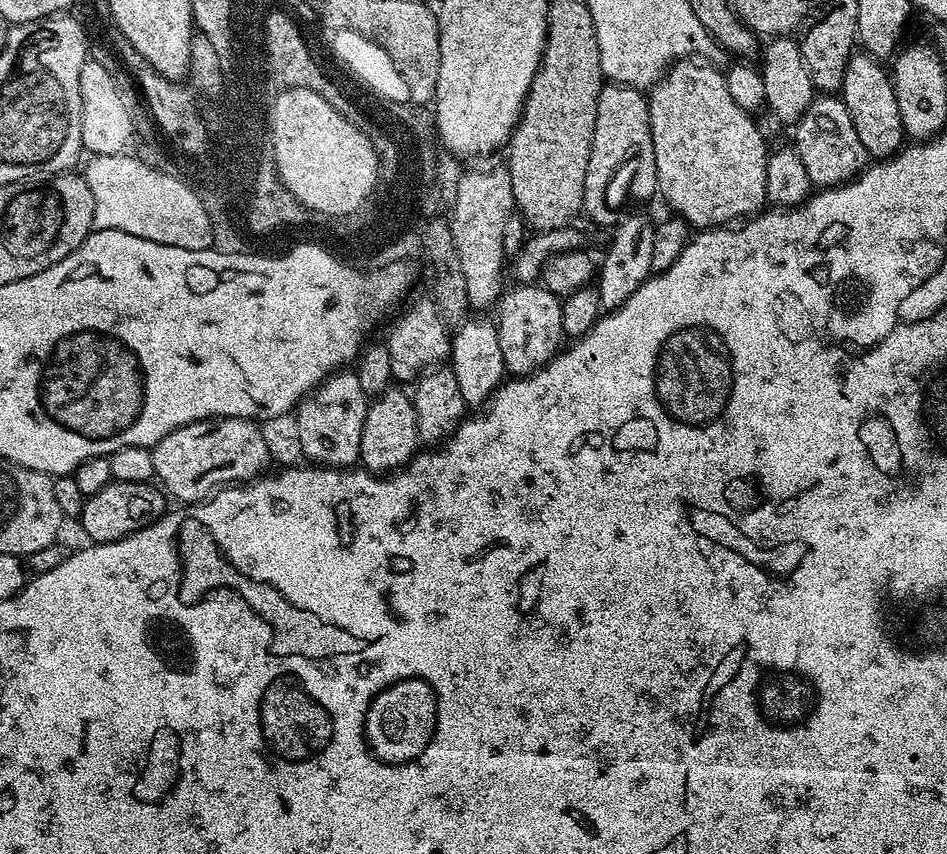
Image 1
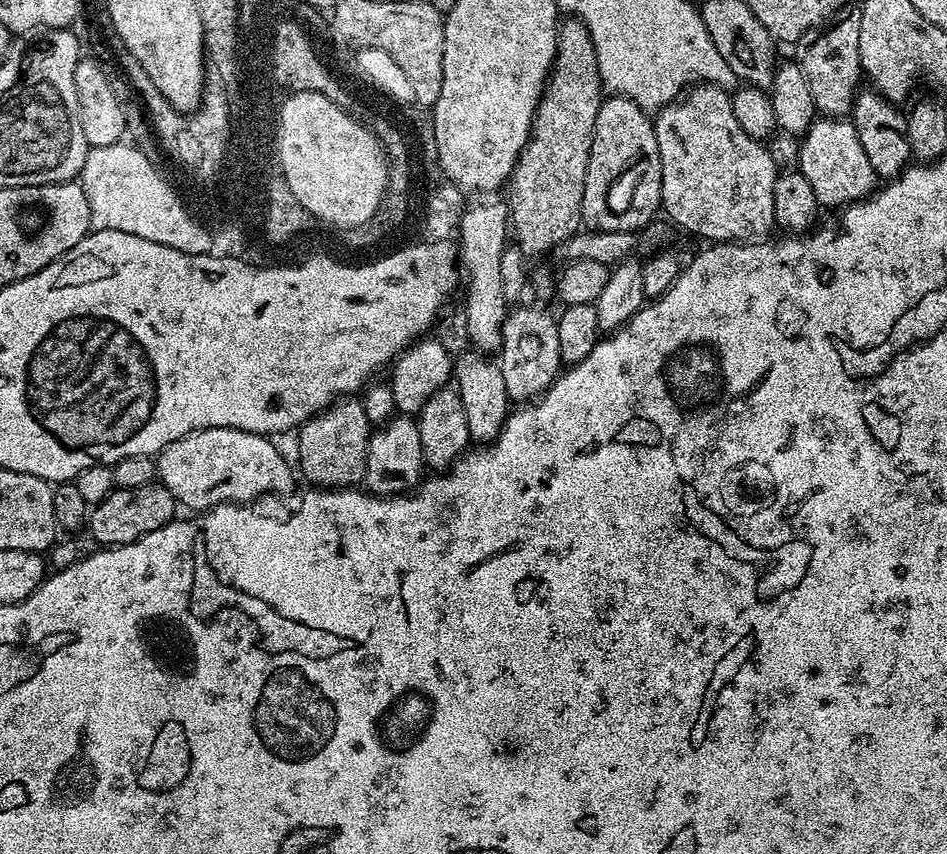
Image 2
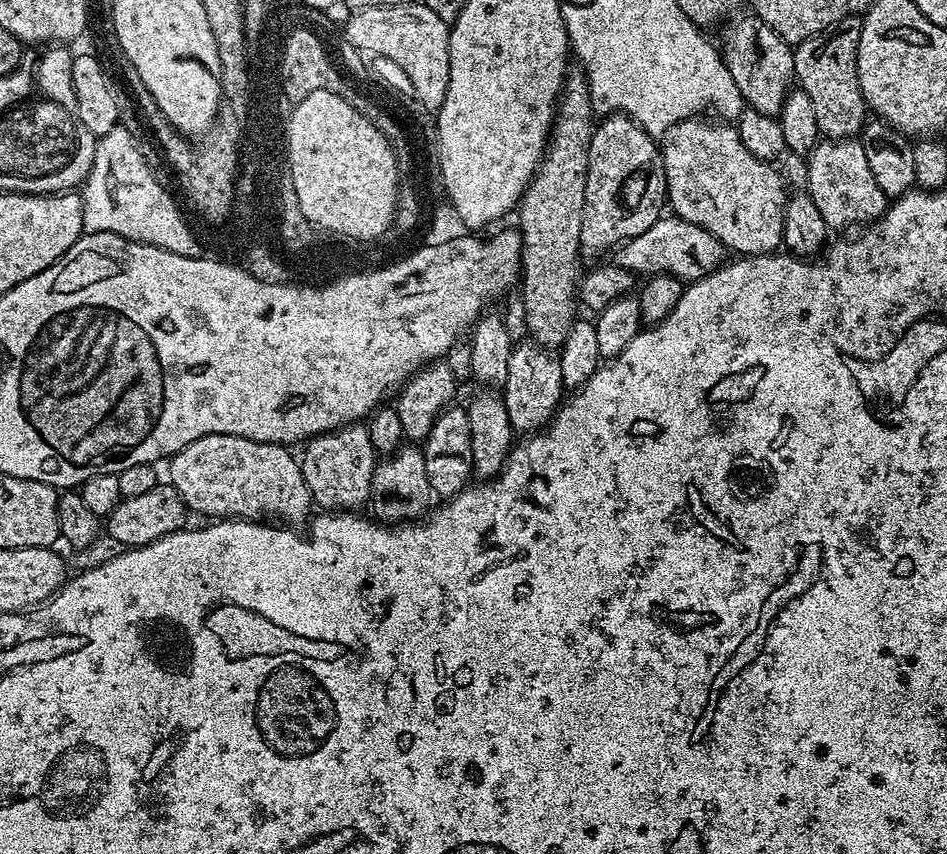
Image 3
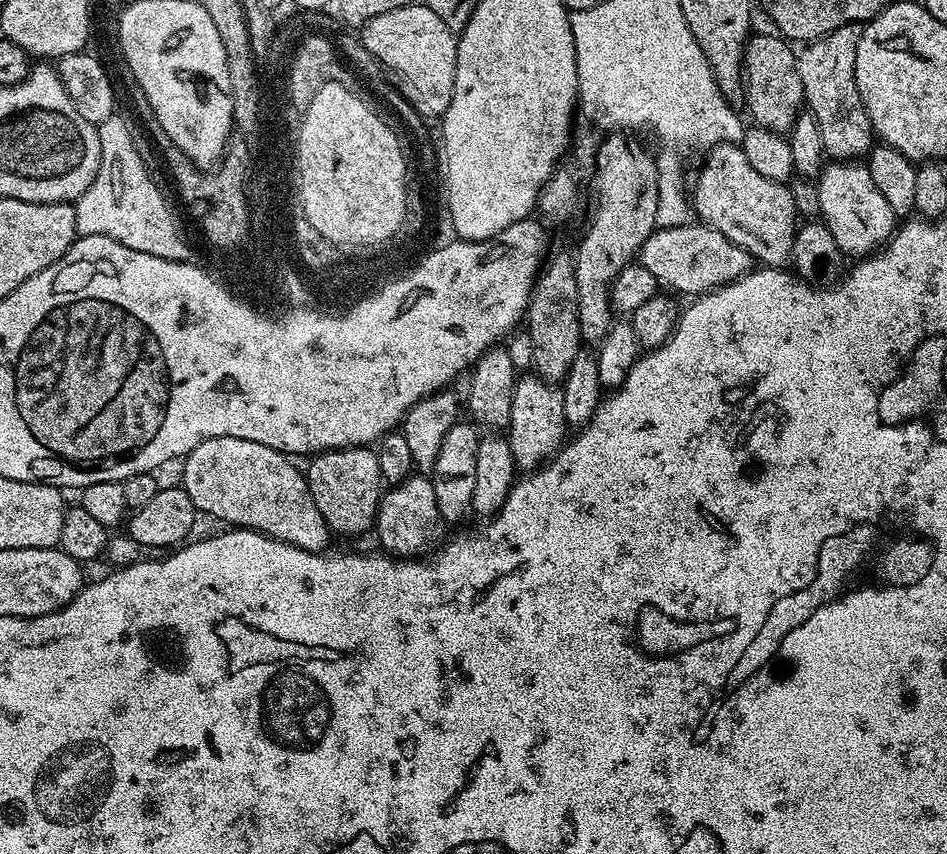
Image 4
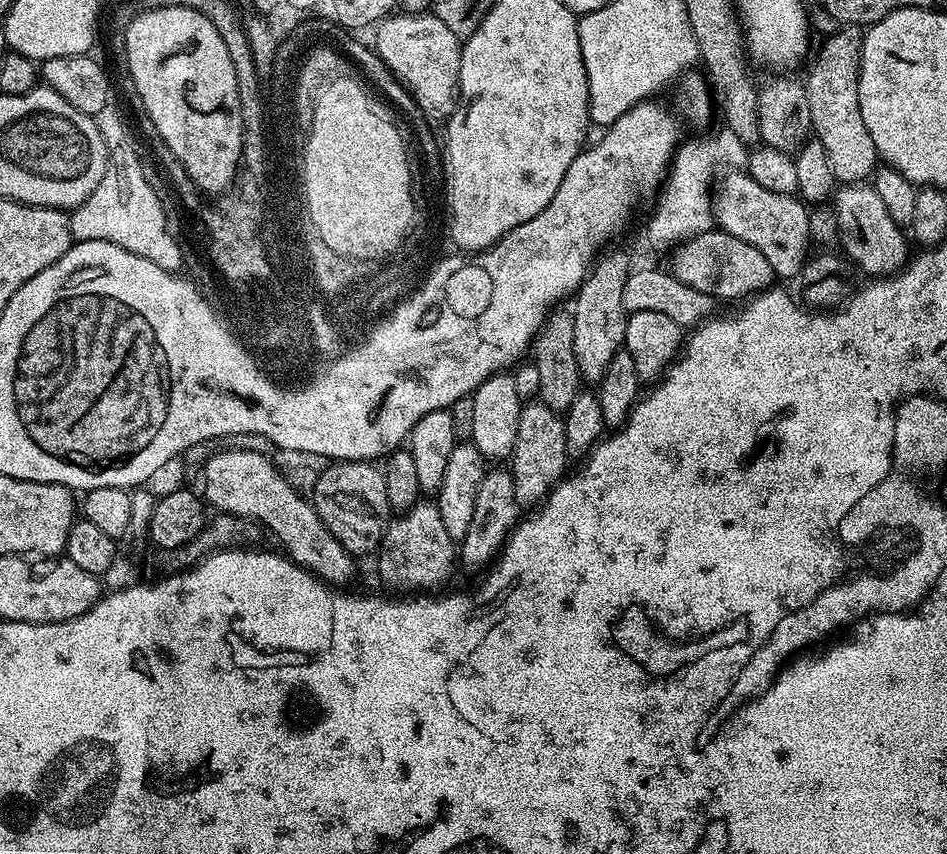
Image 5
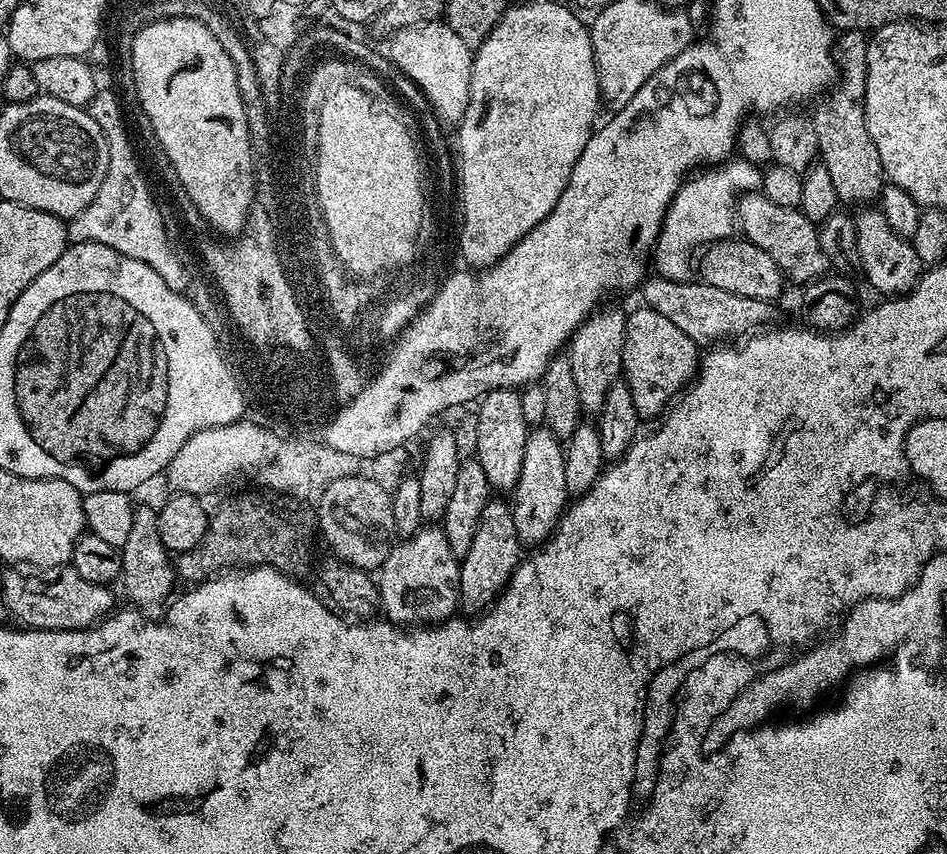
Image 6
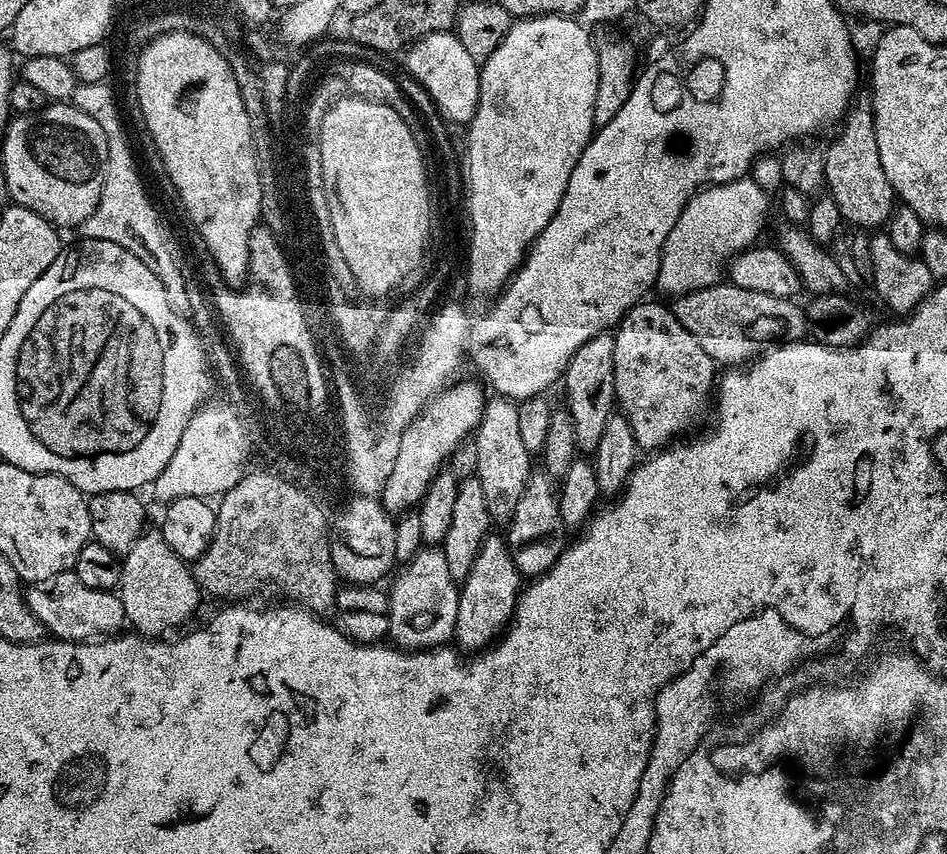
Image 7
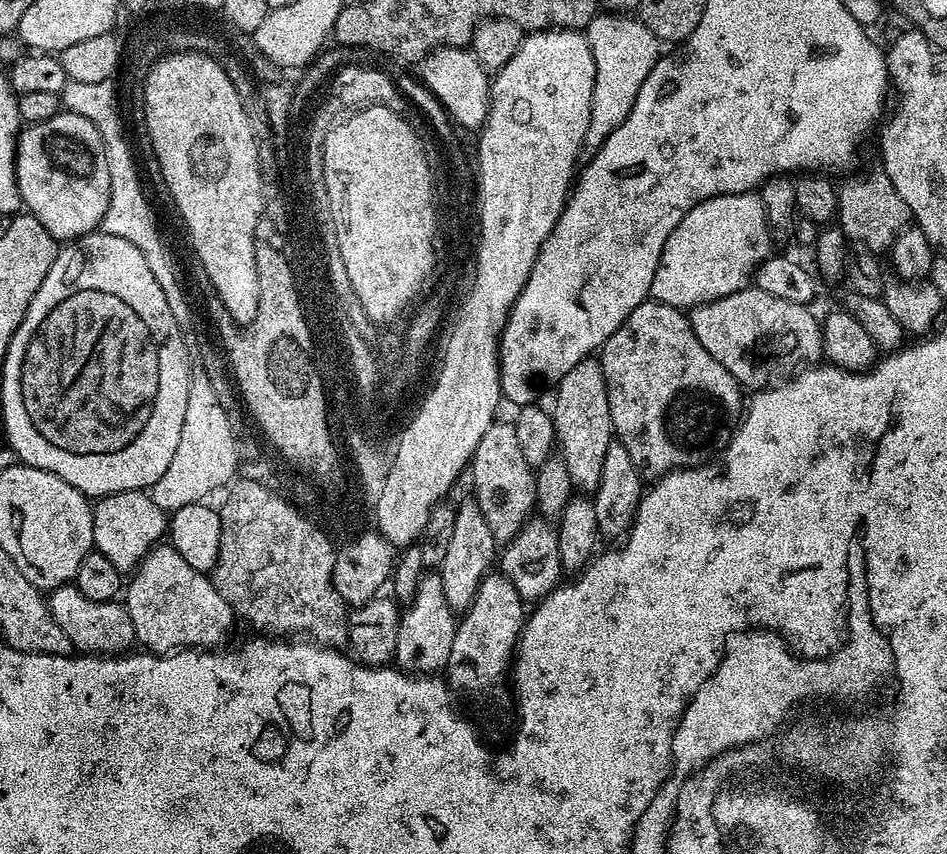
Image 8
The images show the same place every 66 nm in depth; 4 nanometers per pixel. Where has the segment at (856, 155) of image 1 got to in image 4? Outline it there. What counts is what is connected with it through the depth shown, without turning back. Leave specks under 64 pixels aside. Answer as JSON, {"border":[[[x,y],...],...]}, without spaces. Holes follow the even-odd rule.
{"border":[[[828,162],[815,181],[822,222],[830,230],[836,245],[848,258],[863,258],[892,239],[898,227],[898,217],[882,198],[870,170],[860,162]]]}

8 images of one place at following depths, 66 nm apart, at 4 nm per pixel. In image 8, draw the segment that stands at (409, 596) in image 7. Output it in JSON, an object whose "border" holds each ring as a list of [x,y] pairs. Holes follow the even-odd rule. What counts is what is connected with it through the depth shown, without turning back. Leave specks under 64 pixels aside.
{"border":[[[426,574],[418,582],[414,598],[401,611],[395,667],[413,674],[432,674],[437,671],[435,668],[447,669],[457,623],[457,613],[446,602],[446,594],[442,594],[442,578],[439,574]]]}

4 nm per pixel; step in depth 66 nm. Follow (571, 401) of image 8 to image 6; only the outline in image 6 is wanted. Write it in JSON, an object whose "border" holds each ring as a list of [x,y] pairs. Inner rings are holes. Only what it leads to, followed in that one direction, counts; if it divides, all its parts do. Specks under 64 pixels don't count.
{"border":[[[597,307],[588,319],[581,322],[571,340],[566,345],[566,355],[570,358],[570,371],[578,386],[578,402],[585,413],[599,413],[606,393],[616,380],[621,379],[624,363],[624,339],[626,338],[626,312],[620,308]]]}

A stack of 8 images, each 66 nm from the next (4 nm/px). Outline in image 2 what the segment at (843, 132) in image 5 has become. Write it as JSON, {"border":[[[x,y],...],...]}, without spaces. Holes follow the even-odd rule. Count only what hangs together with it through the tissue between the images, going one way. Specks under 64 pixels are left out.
{"border":[[[849,6],[837,12],[831,20],[806,30],[806,34],[802,34],[802,38],[794,45],[795,59],[802,74],[806,74],[810,94],[814,94],[814,106],[821,117],[844,118],[852,111],[852,103],[862,84],[858,30],[862,30],[859,7]]]}

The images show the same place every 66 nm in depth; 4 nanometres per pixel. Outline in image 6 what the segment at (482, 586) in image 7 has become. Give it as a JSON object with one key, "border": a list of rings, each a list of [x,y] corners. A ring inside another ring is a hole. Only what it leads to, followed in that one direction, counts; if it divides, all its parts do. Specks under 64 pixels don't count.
{"border":[[[490,498],[482,510],[478,530],[474,530],[474,540],[470,550],[460,560],[460,591],[458,600],[461,605],[472,610],[483,610],[500,595],[503,587],[512,576],[513,570],[522,558],[522,545],[516,537],[512,506],[507,499]]]}

